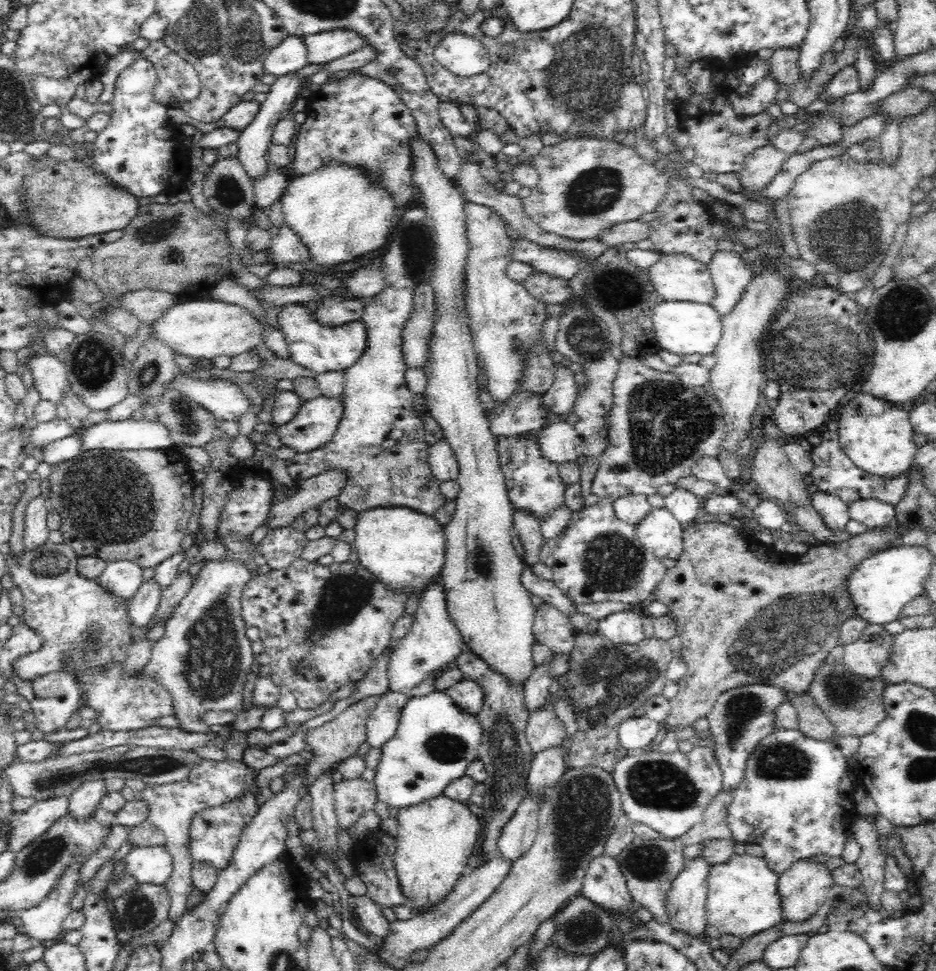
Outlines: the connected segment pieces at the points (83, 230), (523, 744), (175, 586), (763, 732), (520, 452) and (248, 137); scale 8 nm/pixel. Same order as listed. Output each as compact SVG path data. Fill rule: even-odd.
M80 159L56 163L28 174L23 182L22 202L33 216L32 224L38 235L64 239L126 229L140 206L137 197Z
M464 649L455 658L453 665L457 666L465 677L474 679L484 693L484 704L477 715L483 733L478 750L479 759L487 770L487 777L483 782L487 793L485 801L480 806L486 814L481 820L482 848L480 849L482 849L482 857L488 860L497 854L497 840L501 830L514 817L526 794L527 776L533 756L525 734L529 720L524 694L525 686L511 684L506 675L493 670L486 661L468 649Z
M188 571L182 572L174 578L174 582L164 589L161 594L160 604L147 624L147 628L154 628L158 622L165 622L174 614L174 608L188 594L190 585L194 582L194 576Z
M755 683L749 686L735 687L721 694L713 710L706 716L710 727L705 738L716 743L715 757L722 769L721 790L738 788L745 775L750 754L756 746L772 734L776 727L782 724L776 721L776 710L787 700L786 692L776 686Z
M516 434L512 438L498 436L497 453L505 486L509 492L513 509L534 513L534 516L542 520L550 512L565 504L566 483L562 483L559 474L559 465L542 458L536 439L536 434Z
M296 70L292 74L286 74L286 76L280 76L280 78L276 79L274 84L270 86L269 92L267 92L266 100L261 103L260 110L238 137L237 146L239 151L237 159L252 181L262 180L262 176L266 176L268 168L272 167L268 160L266 150L273 143L272 134L274 126L278 124L279 119L287 115L290 105L302 95L303 91L300 88L308 85L308 81L305 78L298 77L298 71Z

